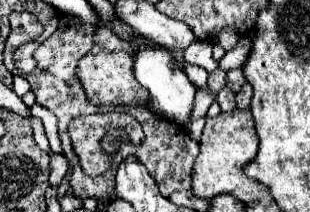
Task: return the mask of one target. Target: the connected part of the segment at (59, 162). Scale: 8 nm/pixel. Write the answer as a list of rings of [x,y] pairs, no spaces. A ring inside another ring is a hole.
[[[52,152],[50,154],[50,170],[52,170],[50,182],[52,184],[60,184],[62,178],[64,178],[64,174],[66,174],[66,170],[68,170],[68,160],[62,154]]]

